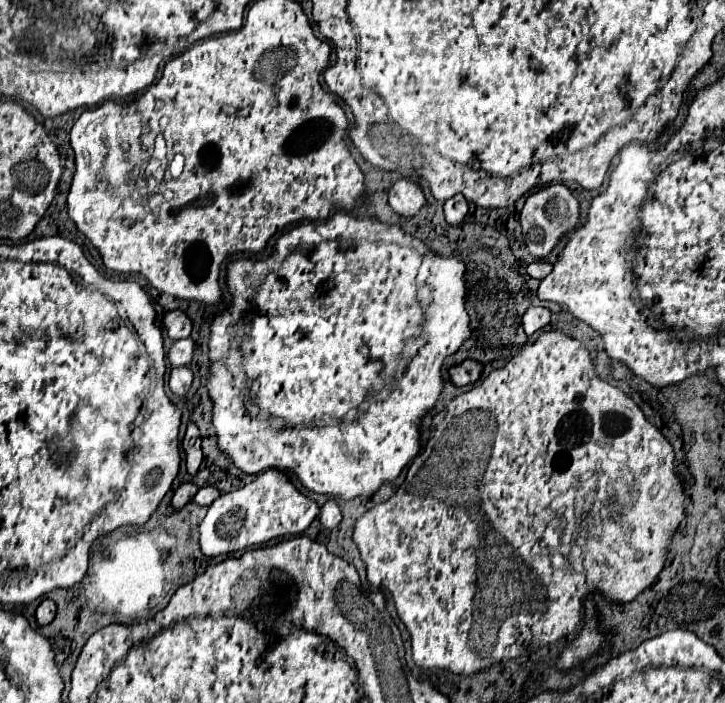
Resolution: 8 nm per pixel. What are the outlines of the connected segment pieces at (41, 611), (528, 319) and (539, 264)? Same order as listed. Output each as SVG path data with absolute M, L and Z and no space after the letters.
M44 599L36 609L36 619L40 625L48 625L56 615L56 603L50 599Z
M530 307L522 319L526 335L534 335L536 331L544 329L550 323L550 317L552 313L546 307Z
M534 261L534 263L530 263L530 265L526 267L526 273L528 273L530 277L534 277L534 279L544 279L550 271L552 271L552 265L546 263L546 261Z

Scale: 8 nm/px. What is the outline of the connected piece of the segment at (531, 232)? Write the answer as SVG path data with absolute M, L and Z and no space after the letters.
M550 183L546 187L534 191L526 199L526 203L524 203L522 211L520 211L520 225L522 225L524 245L528 247L528 251L536 259L542 259L556 247L556 243L560 241L562 235L566 235L568 231L572 231L574 227L580 225L578 201L564 183Z

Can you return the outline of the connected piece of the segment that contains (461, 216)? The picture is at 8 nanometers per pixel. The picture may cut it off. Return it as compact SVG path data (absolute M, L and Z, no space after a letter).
M456 193L444 203L444 215L450 225L460 225L466 219L466 213L468 213L468 201L460 193Z

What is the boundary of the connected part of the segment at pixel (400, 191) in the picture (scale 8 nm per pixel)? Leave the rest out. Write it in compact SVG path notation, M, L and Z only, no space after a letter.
M398 179L388 191L388 203L396 213L410 217L416 215L426 201L424 201L422 187L416 181Z

